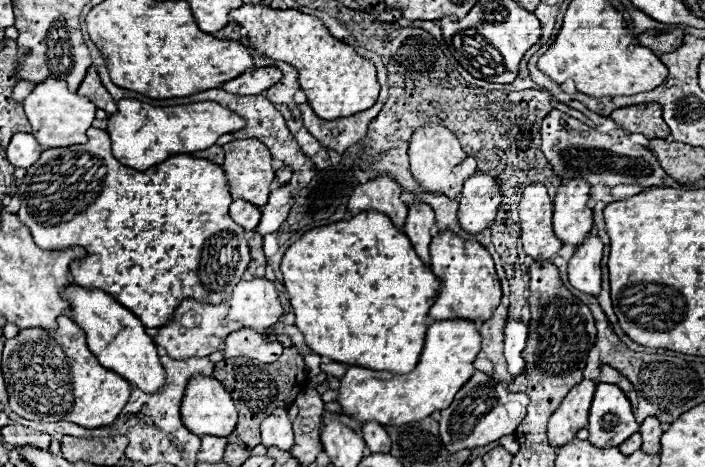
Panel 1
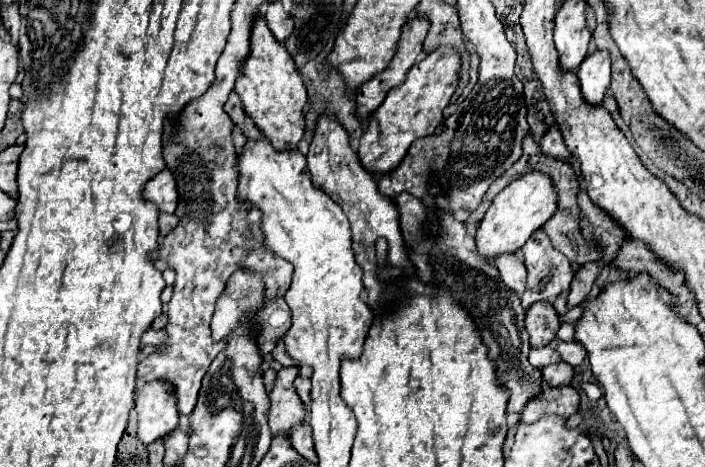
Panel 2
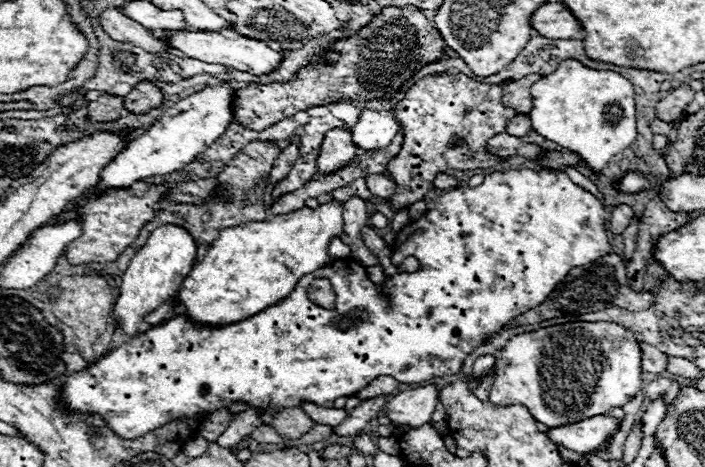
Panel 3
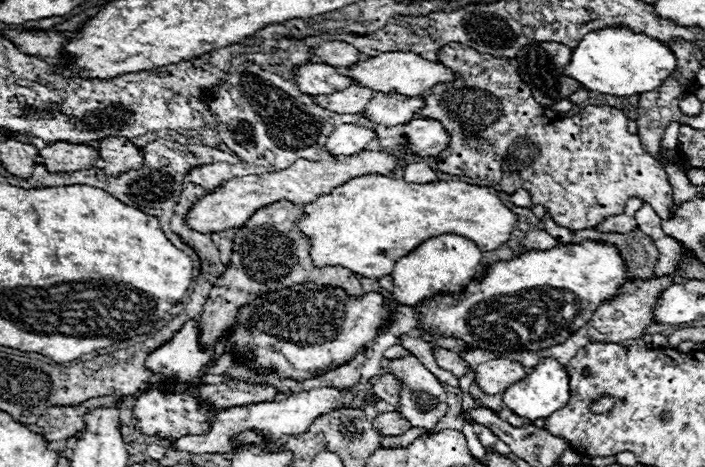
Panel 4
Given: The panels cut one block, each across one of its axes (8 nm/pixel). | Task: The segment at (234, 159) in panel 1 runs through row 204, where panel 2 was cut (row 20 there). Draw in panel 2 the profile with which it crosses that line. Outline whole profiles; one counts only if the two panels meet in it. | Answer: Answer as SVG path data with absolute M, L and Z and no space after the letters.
M262 16L254 20L250 42L250 56L242 68L244 74L236 80L236 94L240 96L242 108L248 118L252 118L252 122L276 150L296 150L298 142L304 136L304 106L308 102L302 76L298 74L286 48L274 38Z

